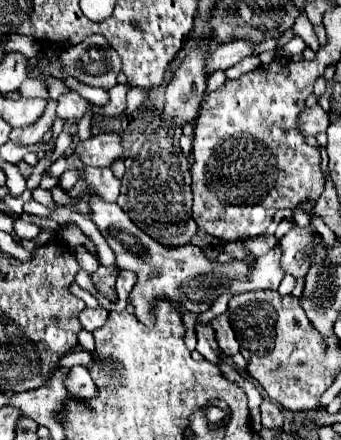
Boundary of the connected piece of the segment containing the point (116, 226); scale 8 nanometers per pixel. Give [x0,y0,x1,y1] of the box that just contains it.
[84,192,284,326]

